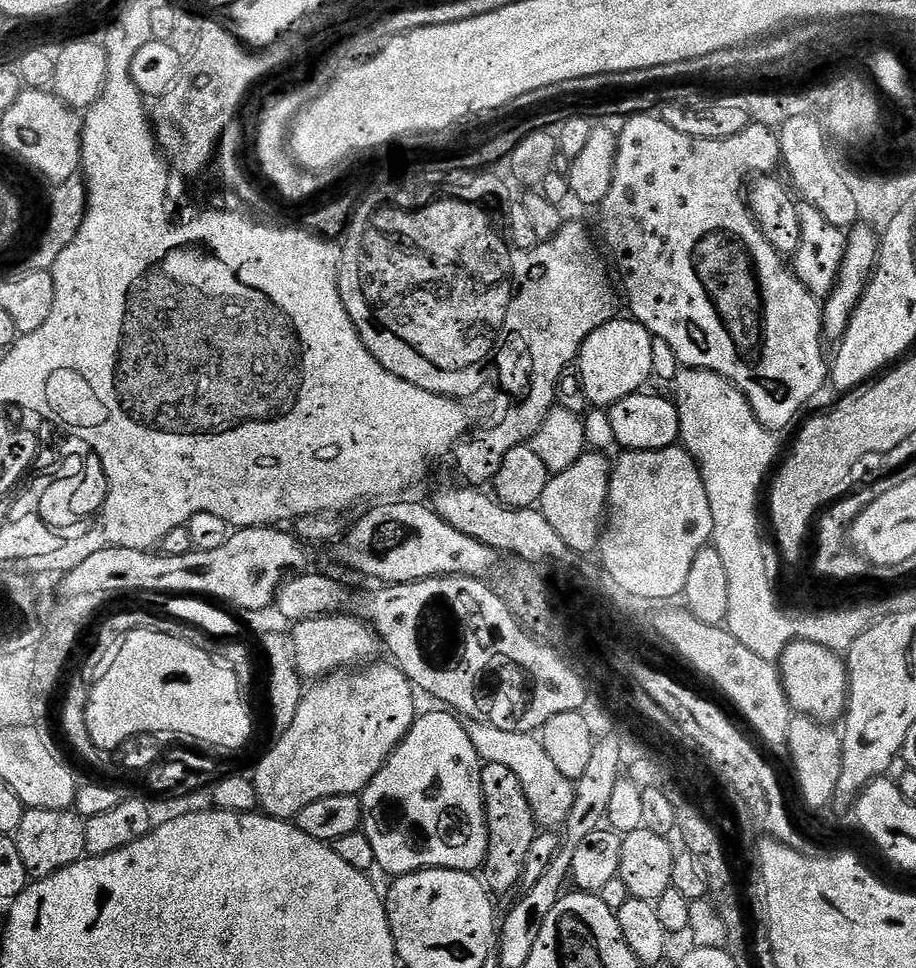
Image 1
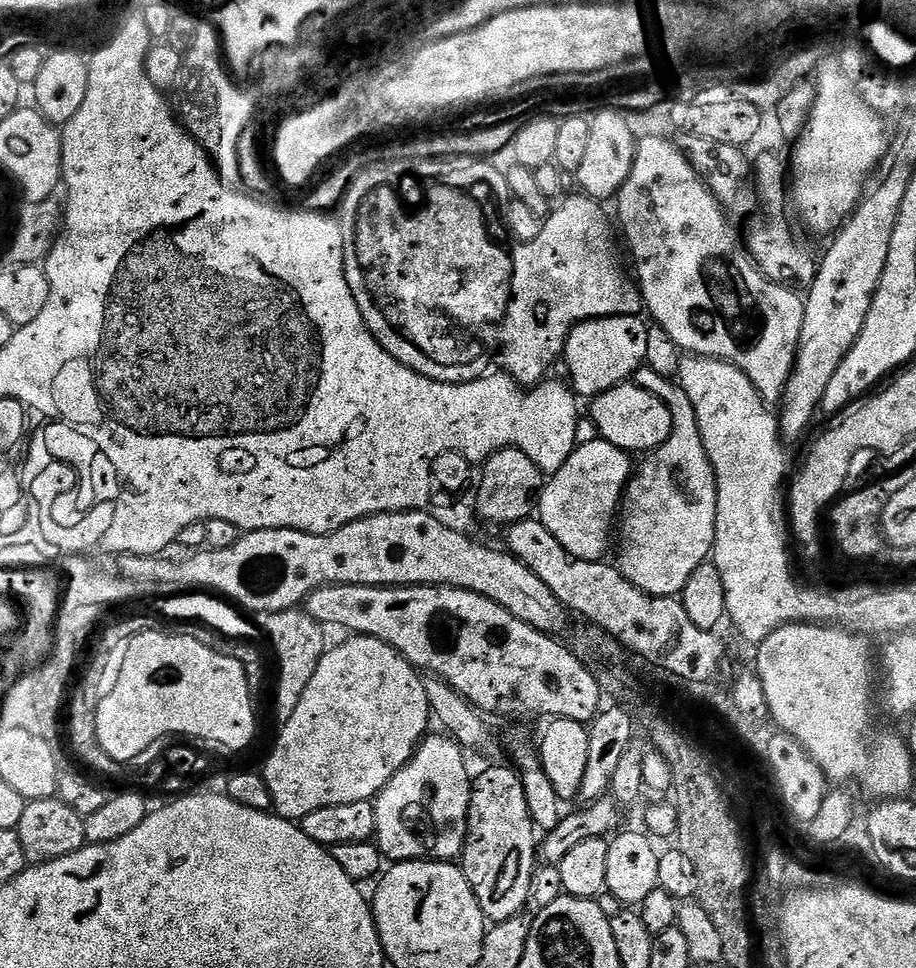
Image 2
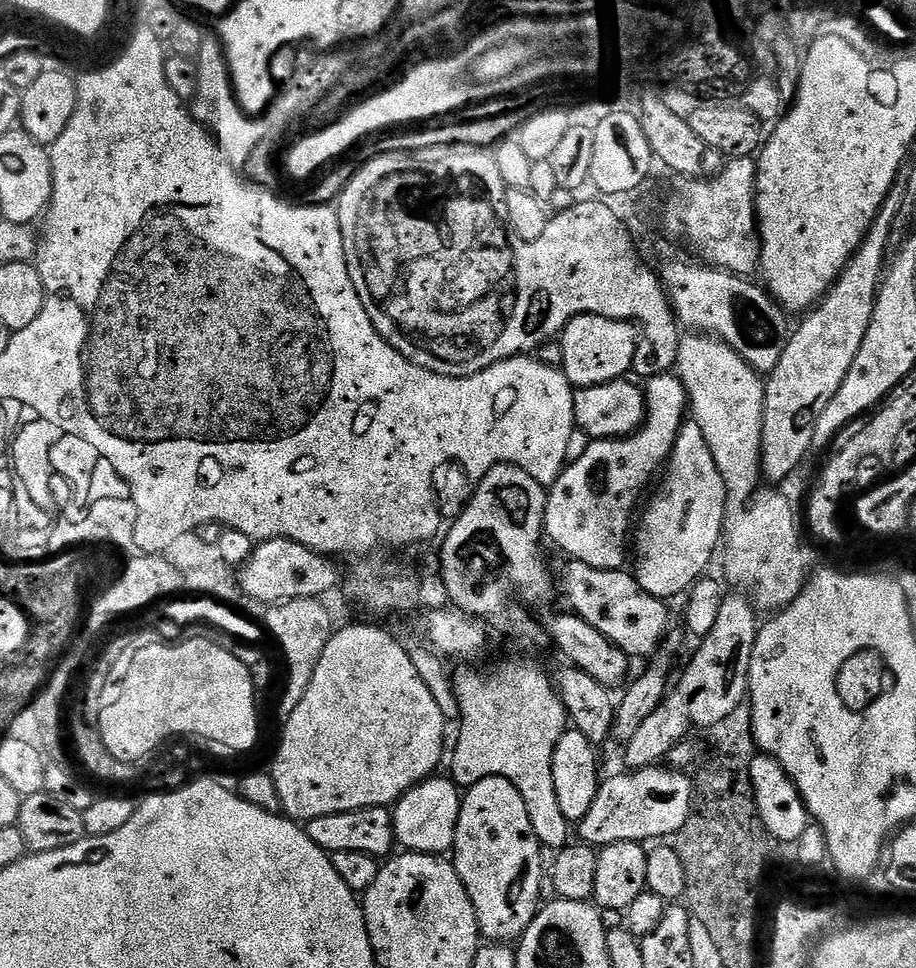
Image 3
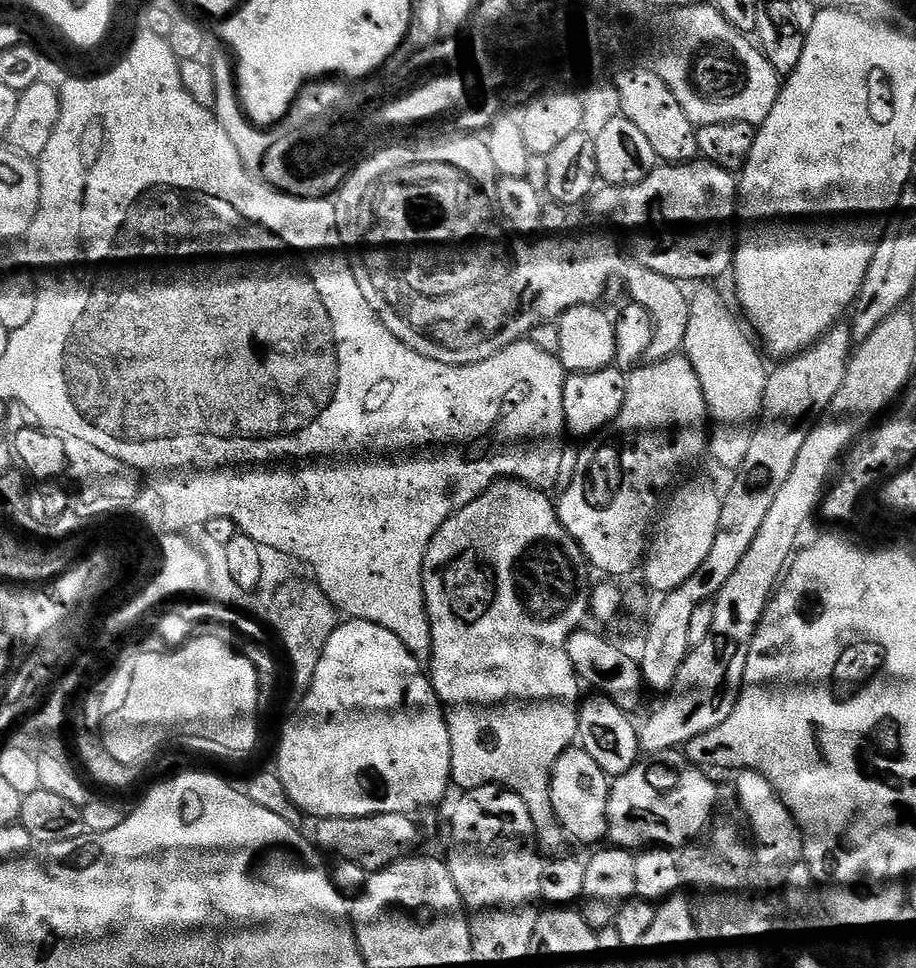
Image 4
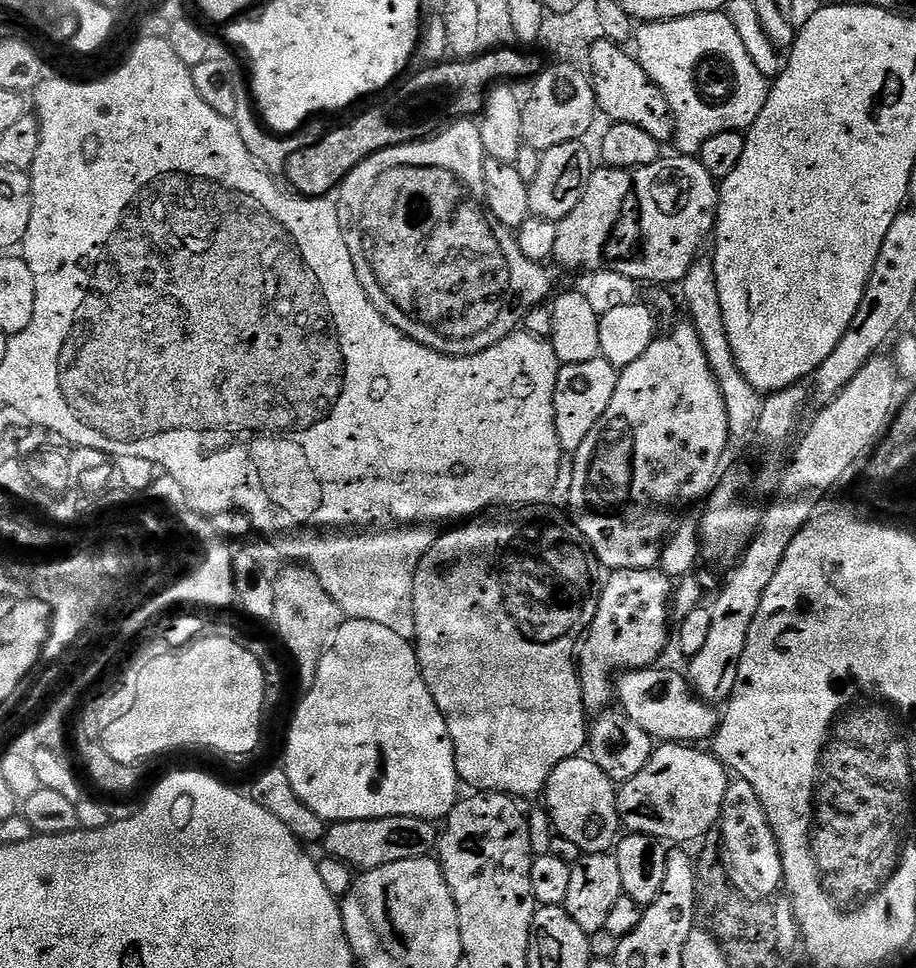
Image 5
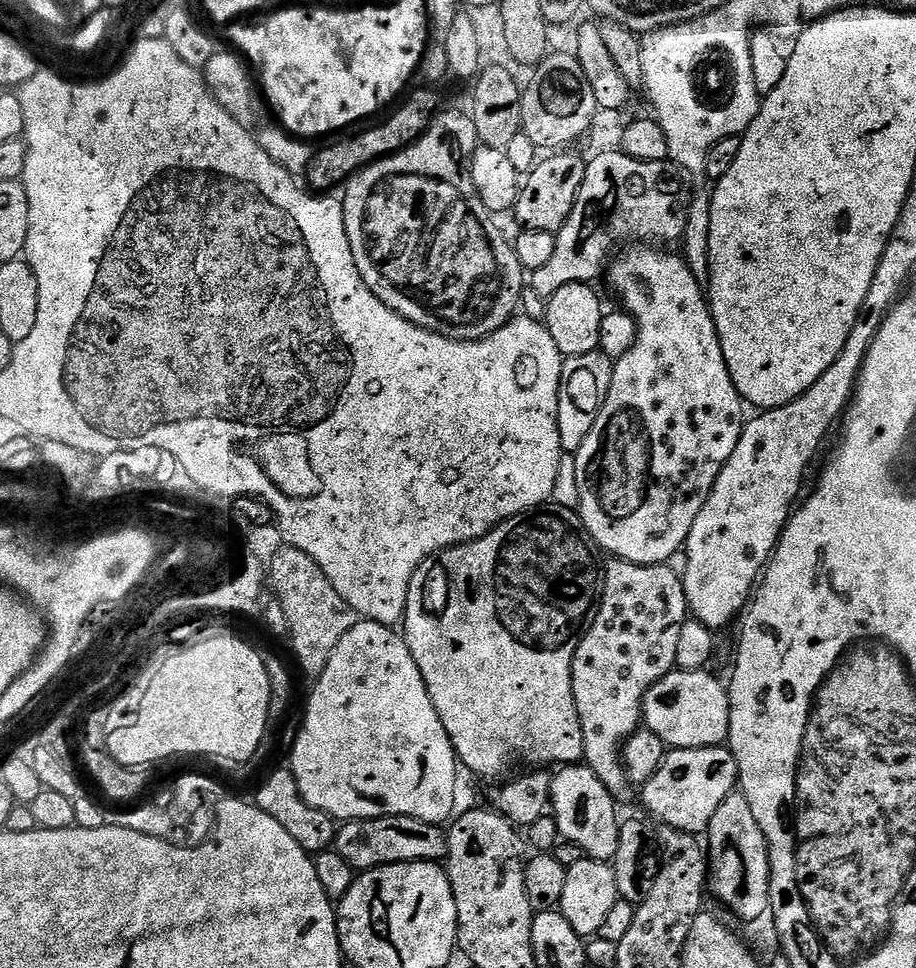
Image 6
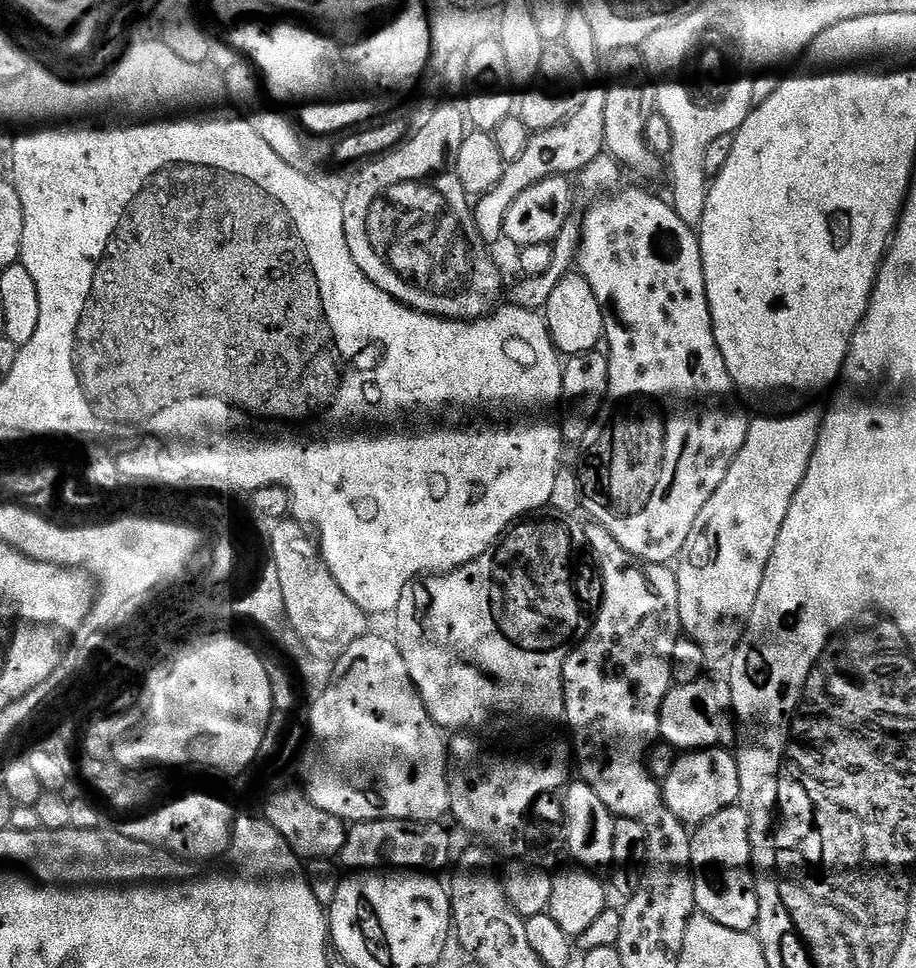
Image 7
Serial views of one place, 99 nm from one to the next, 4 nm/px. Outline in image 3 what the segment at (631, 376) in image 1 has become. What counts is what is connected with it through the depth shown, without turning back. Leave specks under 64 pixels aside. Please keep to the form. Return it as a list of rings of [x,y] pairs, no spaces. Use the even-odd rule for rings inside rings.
[[[576,316],[560,333],[558,343],[559,363],[573,389],[589,388],[627,377],[638,360],[638,332],[627,320],[611,320],[605,316]]]

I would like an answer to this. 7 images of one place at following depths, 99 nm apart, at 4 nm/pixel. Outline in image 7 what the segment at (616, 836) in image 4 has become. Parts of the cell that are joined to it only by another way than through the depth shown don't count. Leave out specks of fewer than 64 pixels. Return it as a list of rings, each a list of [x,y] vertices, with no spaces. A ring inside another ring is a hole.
[[[727,747],[702,748],[688,750],[677,755],[674,770],[662,782],[664,801],[670,806],[674,818],[678,818],[685,826],[695,826],[706,822],[706,818],[714,818],[718,810],[733,807],[740,799],[740,779],[738,778],[738,762],[735,755]]]

